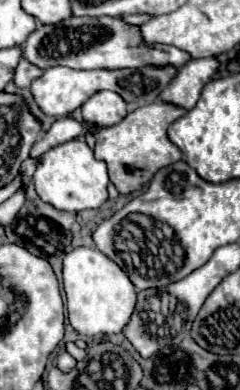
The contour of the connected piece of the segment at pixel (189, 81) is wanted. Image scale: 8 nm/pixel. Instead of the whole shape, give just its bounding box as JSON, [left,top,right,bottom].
[160,57,218,109]

